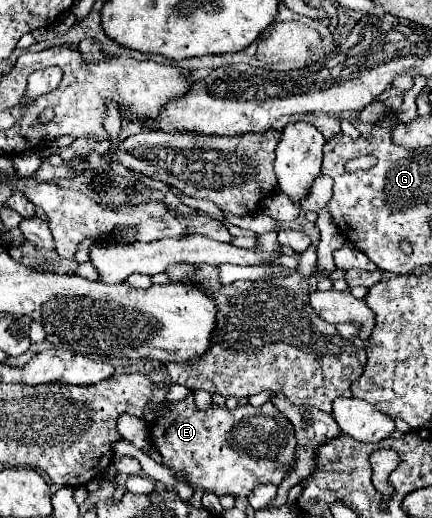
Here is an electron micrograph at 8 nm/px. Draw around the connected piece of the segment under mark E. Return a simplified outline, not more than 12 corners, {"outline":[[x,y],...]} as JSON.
{"outline":[[193,393],[149,425],[171,475],[247,497],[293,465],[293,425],[271,401]]}

